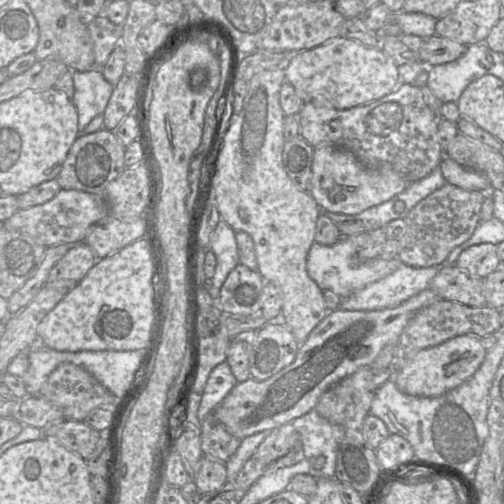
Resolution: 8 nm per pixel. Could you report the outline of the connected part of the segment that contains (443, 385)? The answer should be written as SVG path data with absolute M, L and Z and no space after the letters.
M462 335L451 338L439 345L416 351L409 357L407 364L394 375L398 389L408 395L418 397L437 397L461 385L469 379L482 364L487 350L481 345L480 338Z

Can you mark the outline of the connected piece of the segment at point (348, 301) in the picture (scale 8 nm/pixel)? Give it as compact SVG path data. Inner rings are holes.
M368 233L340 237L333 245L314 242L308 252L306 268L319 288L335 292L342 300L339 309L349 311L373 311L394 308L429 287L441 266L418 268L404 265L398 259L375 258L357 263L357 251L365 245Z

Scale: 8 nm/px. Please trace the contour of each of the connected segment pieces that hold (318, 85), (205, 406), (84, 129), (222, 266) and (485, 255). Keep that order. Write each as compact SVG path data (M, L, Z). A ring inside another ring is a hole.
M335 37L312 49L294 53L284 66L285 81L295 89L304 103L337 110L368 105L392 93L400 84L398 66L380 47L368 47L345 37Z
M226 361L214 367L206 382L198 408L199 423L204 420L208 413L214 411L237 383L238 381Z
M101 68L72 71L74 95L72 102L78 113L79 135L96 132L103 127L103 113L113 92Z
M221 219L210 236L209 249L216 256L217 265L209 293L218 305L220 290L224 281L240 263L235 233L235 230Z
M481 243L465 249L455 262L455 266L472 276L485 278L496 271L501 264L496 245Z

